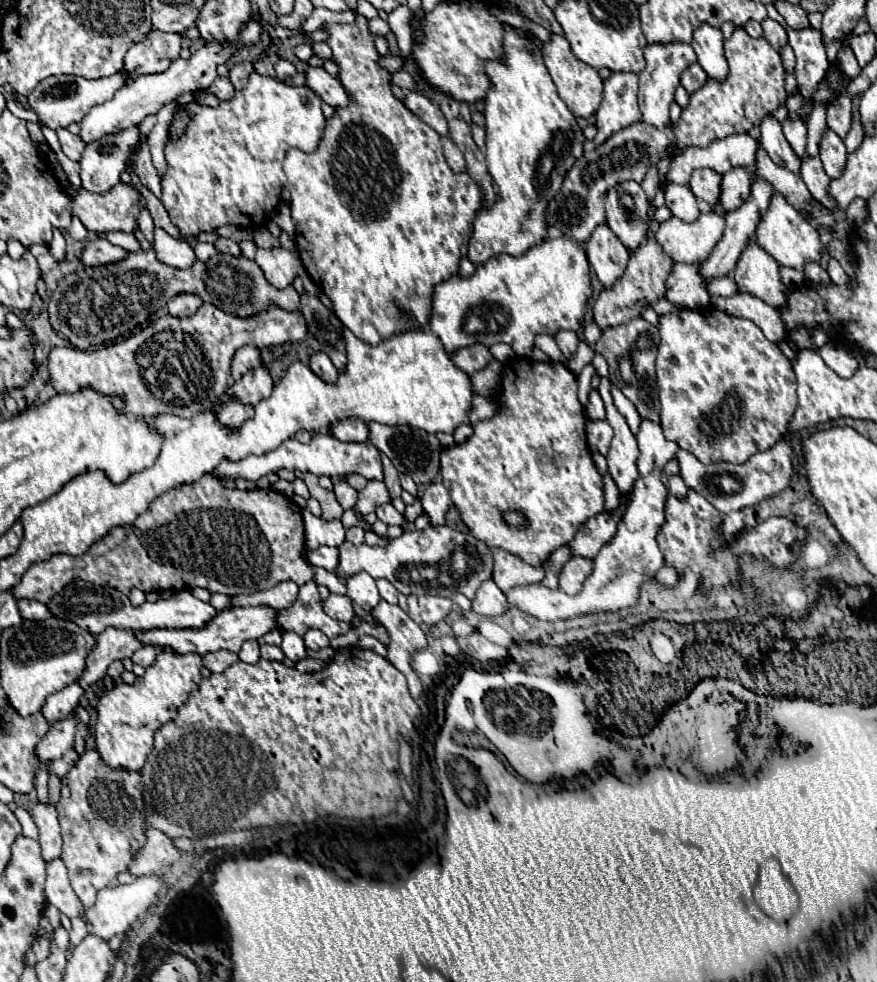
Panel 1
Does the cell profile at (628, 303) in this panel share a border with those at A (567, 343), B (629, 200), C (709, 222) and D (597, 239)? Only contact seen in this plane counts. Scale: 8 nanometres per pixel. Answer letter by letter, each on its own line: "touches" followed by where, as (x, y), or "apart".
A: apart
B: touches (644, 241)
C: touches (662, 250)
D: touches (620, 276)

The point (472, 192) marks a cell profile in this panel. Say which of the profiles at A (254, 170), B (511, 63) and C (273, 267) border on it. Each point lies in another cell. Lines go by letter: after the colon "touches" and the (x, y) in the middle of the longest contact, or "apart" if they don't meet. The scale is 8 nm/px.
A: touches (319, 144)
B: touches (472, 230)
C: touches (301, 261)

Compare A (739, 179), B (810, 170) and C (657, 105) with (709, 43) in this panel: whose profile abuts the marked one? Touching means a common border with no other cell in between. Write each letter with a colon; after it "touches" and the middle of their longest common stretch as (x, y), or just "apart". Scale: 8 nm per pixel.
A: apart
B: apart
C: touches (694, 52)

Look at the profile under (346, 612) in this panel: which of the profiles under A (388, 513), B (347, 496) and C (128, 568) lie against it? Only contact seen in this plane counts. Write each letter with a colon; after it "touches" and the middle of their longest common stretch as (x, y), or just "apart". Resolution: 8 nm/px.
A: apart
B: apart
C: touches (338, 593)

